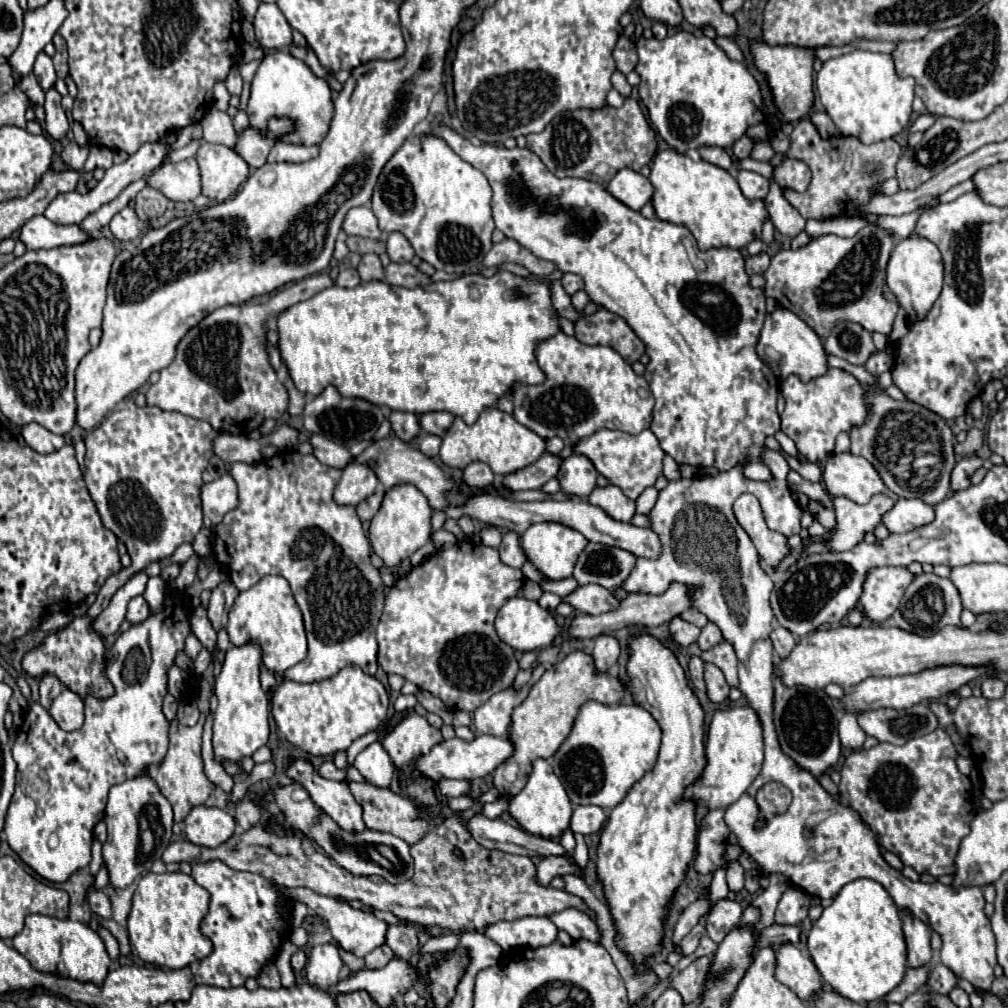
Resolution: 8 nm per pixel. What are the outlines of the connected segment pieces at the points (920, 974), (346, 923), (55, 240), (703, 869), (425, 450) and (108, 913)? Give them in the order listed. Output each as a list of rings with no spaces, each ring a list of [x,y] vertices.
[[[908,968],[908,972],[904,974],[904,980],[902,984],[898,984],[898,988],[894,988],[888,996],[886,996],[886,1002],[902,1002],[906,996],[918,992],[924,984],[926,984],[926,968],[918,968],[918,970],[912,970]]]
[[[282,887],[282,892],[284,892],[290,900],[304,902],[304,904],[308,904],[308,908],[316,908],[316,912],[328,922],[334,942],[336,942],[342,950],[348,950],[348,952],[352,952],[352,954],[358,956],[358,958],[364,958],[368,952],[372,952],[374,948],[382,946],[384,940],[386,940],[386,926],[388,926],[388,924],[386,924],[384,920],[378,920],[378,918],[376,918],[374,914],[370,914],[370,912],[354,910],[354,908],[348,906],[346,902],[336,902],[334,898],[328,898],[328,896],[318,896],[318,892],[314,892],[314,890],[310,890],[310,888],[306,887]]]
[[[32,216],[18,230],[18,240],[26,246],[26,250],[36,248],[56,248],[66,244],[78,244],[88,240],[90,234],[82,232],[78,224],[72,226],[56,226],[46,216]]]
[[[716,808],[714,812],[706,812],[700,822],[698,846],[694,866],[698,874],[712,874],[718,868],[726,866],[726,846],[736,844],[734,832],[724,822],[724,810]]]
[[[426,435],[421,438],[419,443],[420,451],[428,457],[436,457],[439,454],[439,449],[442,439],[436,435]]]
[[[90,890],[88,904],[90,904],[90,910],[94,914],[98,914],[100,918],[104,918],[104,920],[110,920],[112,918],[112,904],[110,904],[110,898],[104,892]]]

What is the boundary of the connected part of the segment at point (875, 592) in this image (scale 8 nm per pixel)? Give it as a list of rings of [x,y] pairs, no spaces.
[[[874,568],[864,584],[864,592],[860,598],[862,614],[876,626],[882,626],[886,618],[894,614],[898,608],[906,588],[914,576],[908,572],[908,568]]]

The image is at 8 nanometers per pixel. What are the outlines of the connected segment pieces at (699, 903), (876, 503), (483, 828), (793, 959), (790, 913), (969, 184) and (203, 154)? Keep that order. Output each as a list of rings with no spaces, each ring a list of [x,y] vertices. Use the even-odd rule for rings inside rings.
[[[708,898],[706,900],[696,900],[692,902],[680,916],[676,928],[674,928],[674,936],[672,936],[672,942],[674,942],[674,952],[680,954],[680,942],[682,938],[696,926],[698,918],[708,910]]]
[[[888,494],[872,496],[868,504],[856,504],[844,496],[832,500],[836,510],[836,530],[824,540],[828,550],[850,550],[856,546],[866,532],[872,532],[880,524],[880,516],[892,508],[892,498]]]
[[[482,814],[468,820],[468,828],[470,828],[472,836],[476,838],[476,842],[482,844],[484,848],[496,848],[496,850],[502,850],[508,854],[522,854],[522,856],[530,856],[530,858],[532,856],[544,858],[550,854],[552,856],[566,856],[566,860],[570,860],[578,868],[576,876],[580,876],[580,878],[586,876],[586,872],[574,862],[572,854],[566,852],[560,842],[532,836],[532,834],[524,832],[522,828],[512,826],[500,818],[490,820]]]
[[[782,944],[776,950],[776,970],[778,982],[786,984],[800,1000],[810,1000],[816,990],[820,990],[822,978],[808,954],[794,948],[792,944]]]
[[[790,886],[776,908],[776,924],[800,924],[810,910],[810,894],[798,886]]]
[[[966,180],[966,182],[962,182],[962,184],[958,184],[958,186],[950,188],[948,192],[944,192],[944,194],[942,194],[942,198],[940,198],[940,202],[950,202],[950,200],[958,198],[960,194],[964,194],[964,192],[972,190],[972,188],[974,188],[974,182],[972,182],[972,180]]]
[[[202,142],[196,160],[202,174],[202,194],[214,202],[232,198],[250,174],[250,166],[232,148]]]

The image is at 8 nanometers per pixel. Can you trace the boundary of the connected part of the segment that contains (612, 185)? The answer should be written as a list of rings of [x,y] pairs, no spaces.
[[[622,168],[606,186],[606,190],[620,200],[622,204],[626,204],[632,210],[640,210],[644,204],[650,202],[650,196],[654,192],[652,184],[648,178],[644,178],[642,174],[630,170],[630,168]]]

